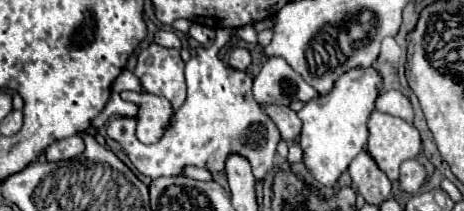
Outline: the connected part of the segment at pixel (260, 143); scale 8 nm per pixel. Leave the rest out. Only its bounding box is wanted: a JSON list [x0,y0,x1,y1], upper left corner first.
[107,29,281,179]

